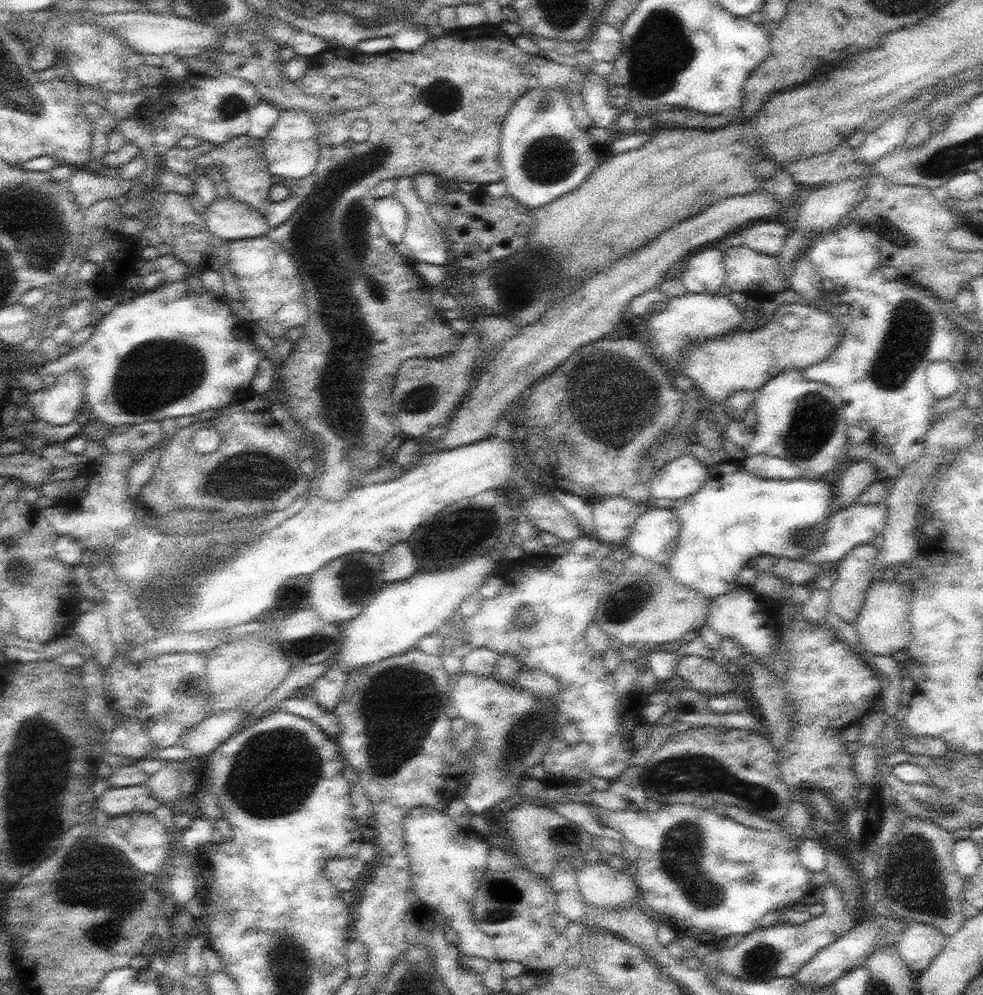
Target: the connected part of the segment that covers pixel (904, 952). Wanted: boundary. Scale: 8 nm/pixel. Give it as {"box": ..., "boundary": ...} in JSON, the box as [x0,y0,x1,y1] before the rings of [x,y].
{"box":[896,919,946,977],"boundary":[[[910,919],[896,946],[908,969],[917,977],[929,968],[946,942],[946,935],[938,926]]]}

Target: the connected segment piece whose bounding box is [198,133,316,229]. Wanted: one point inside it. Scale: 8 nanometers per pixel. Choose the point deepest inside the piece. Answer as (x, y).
(242, 161)

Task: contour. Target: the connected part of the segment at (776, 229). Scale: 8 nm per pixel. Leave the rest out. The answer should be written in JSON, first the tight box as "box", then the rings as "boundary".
{"box":[741,222,790,256],"boundary":[[[762,222],[741,231],[743,244],[769,256],[779,256],[787,244],[790,231],[780,222]]]}

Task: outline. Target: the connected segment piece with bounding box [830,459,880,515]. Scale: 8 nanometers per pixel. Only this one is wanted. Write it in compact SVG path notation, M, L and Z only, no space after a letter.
M868 459L853 460L843 471L841 478L836 481L834 508L830 509L830 515L836 511L848 508L850 504L857 502L859 497L878 480L878 465Z

